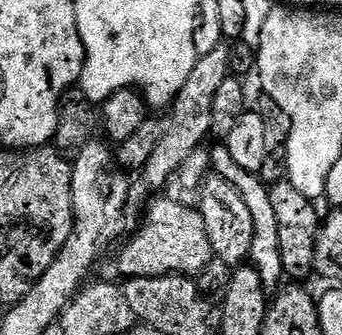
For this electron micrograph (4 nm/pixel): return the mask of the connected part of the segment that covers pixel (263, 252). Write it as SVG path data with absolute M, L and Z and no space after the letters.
M217 145L221 146L213 146L209 151L212 173L221 177L227 184L231 184L232 188L239 192L239 196L243 198L248 211L251 212L251 219L254 224L254 239L251 240L248 261L255 268L255 272L259 272L259 280L263 282L263 288L266 292L276 291L282 285L286 275L280 256L279 225L276 223L274 209L271 208L270 187L261 181L260 174L252 174L247 172L245 168L239 168L239 164L231 157L228 145Z

